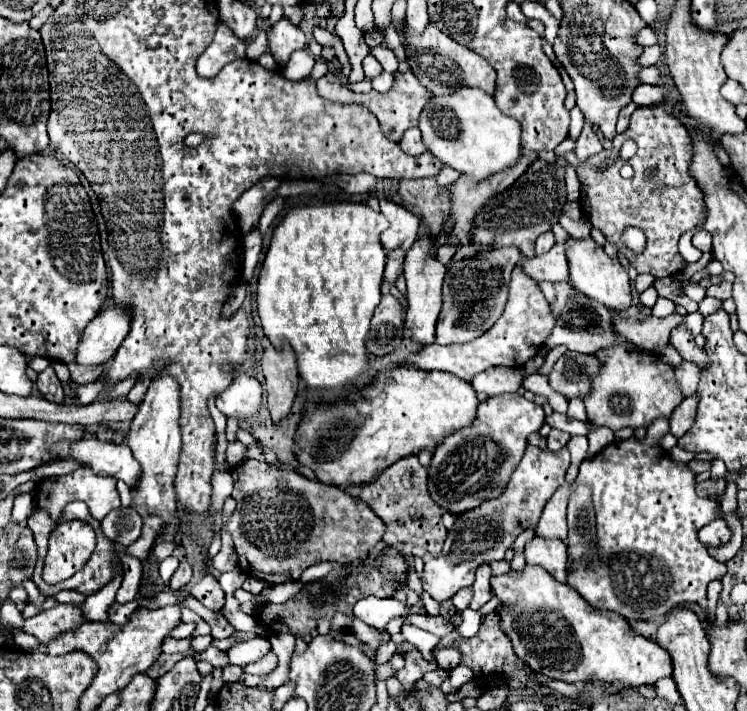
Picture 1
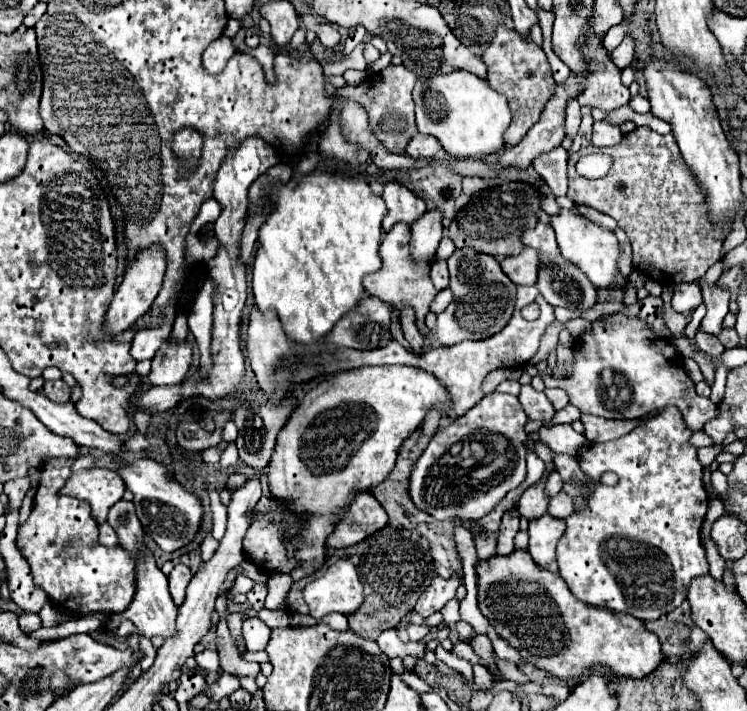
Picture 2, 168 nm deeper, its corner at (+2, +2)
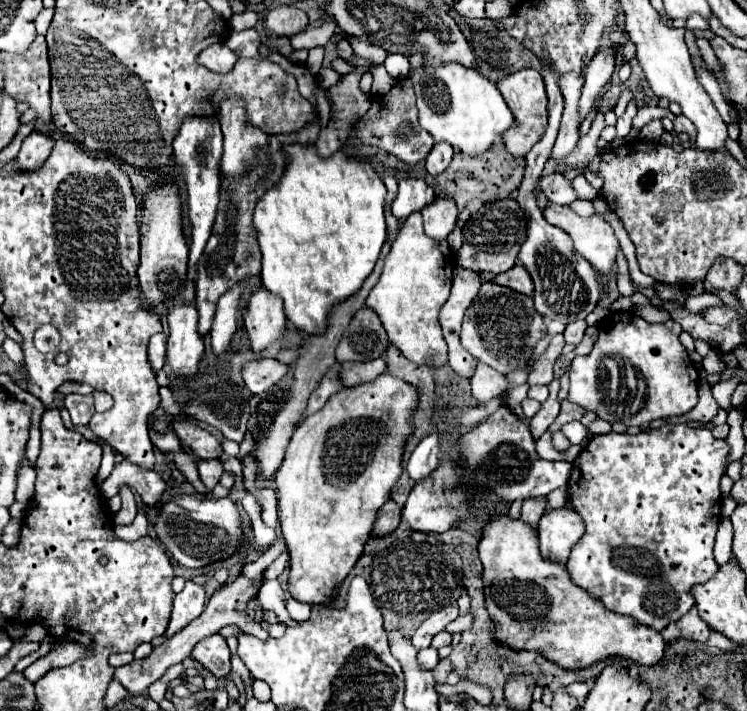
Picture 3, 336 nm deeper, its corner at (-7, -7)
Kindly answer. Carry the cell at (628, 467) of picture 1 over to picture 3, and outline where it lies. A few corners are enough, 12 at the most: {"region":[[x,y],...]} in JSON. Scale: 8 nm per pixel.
{"region":[[663,424],[571,468],[571,580],[663,630],[707,582],[729,444]]}

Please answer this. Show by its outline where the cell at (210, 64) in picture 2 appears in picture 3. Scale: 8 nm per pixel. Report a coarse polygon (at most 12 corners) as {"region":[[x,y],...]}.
{"region":[[211,44],[197,62],[211,72],[227,74],[237,54],[225,44]]}

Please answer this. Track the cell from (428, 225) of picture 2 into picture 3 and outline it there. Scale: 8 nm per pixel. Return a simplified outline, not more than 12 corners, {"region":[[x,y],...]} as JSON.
{"region":[[437,198],[421,210],[425,234],[445,240],[457,222],[457,206]]}

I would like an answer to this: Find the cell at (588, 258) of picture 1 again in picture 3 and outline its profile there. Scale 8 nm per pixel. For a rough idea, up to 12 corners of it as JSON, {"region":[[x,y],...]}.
{"region":[[549,202],[543,216],[565,230],[599,272],[615,264],[619,242],[601,216],[581,218]]}

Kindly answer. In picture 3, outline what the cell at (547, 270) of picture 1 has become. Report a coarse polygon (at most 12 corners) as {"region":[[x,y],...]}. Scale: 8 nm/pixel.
{"region":[[521,264],[491,278],[499,286],[533,296],[533,282]]}

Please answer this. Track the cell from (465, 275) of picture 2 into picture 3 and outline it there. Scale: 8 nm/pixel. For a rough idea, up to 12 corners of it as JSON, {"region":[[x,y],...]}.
{"region":[[483,282],[461,344],[501,374],[547,334],[533,298]]}

